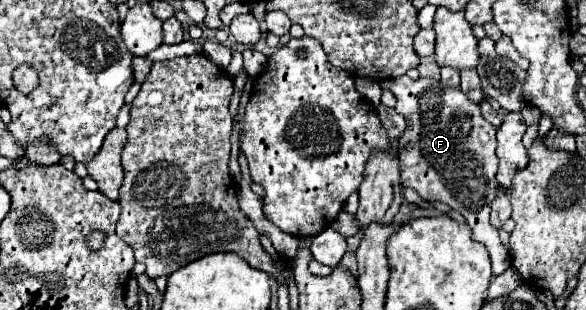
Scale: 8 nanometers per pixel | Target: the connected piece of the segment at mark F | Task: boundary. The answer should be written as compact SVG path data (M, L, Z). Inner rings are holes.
M407 75L381 85L393 91L397 97L395 111L407 121L407 129L399 137L401 185L415 189L423 201L441 201L459 211L473 229L473 239L487 247L493 275L501 275L511 265L511 259L499 239L499 229L489 223L489 203L495 197L495 173L499 163L495 155L495 127L483 119L479 105L473 105L459 87L443 87L435 79L411 81Z

